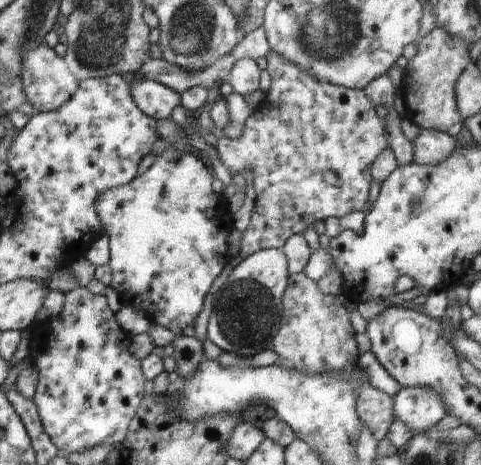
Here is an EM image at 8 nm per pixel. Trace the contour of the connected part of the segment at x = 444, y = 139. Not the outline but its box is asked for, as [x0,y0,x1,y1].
[411,130,456,165]

